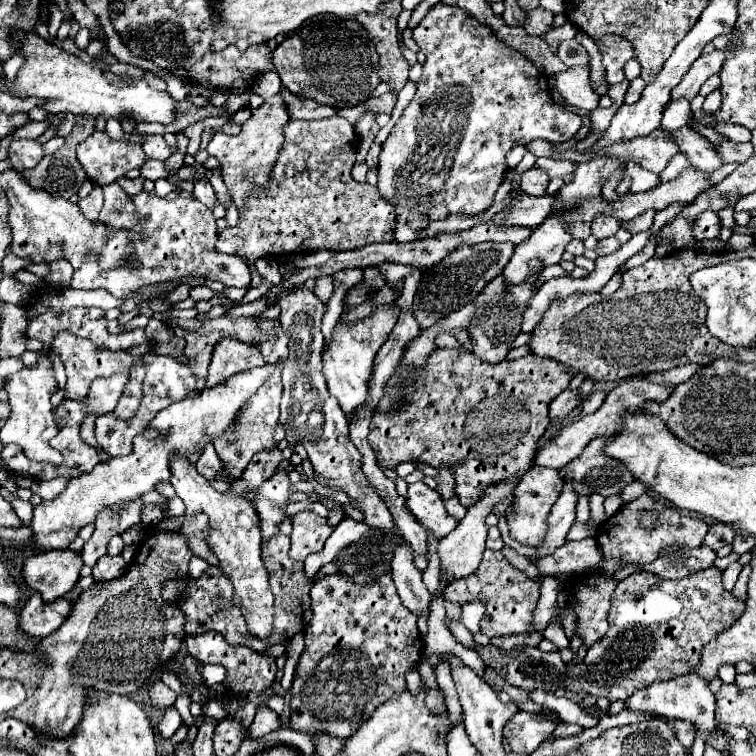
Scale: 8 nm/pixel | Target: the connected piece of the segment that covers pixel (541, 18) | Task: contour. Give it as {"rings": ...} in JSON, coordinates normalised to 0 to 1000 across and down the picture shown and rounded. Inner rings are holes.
{"rings":[[[717,11],[701,13],[701,19],[696,21],[696,29],[693,29],[693,40],[701,48],[714,48],[730,37],[730,21],[733,21],[730,16],[717,13]]]}

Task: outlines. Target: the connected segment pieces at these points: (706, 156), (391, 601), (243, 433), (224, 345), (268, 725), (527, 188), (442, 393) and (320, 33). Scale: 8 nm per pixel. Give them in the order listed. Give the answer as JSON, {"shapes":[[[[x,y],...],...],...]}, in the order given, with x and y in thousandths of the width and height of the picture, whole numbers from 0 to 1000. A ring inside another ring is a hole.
{"shapes":[[[[910,167],[889,175],[894,180],[894,190],[899,190],[899,201],[905,201],[913,212],[913,217],[929,228],[944,228],[960,214],[952,209],[947,196],[929,183],[926,177],[915,175]]],[[[442,757],[421,765],[410,780],[413,820],[405,828],[405,860],[399,862],[386,902],[384,963],[397,968],[439,968],[463,976],[511,926],[537,913],[534,892],[558,876],[561,849],[550,831],[550,815],[529,796],[516,759],[497,762],[495,770],[474,775],[466,759]]],[[[362,497],[354,503],[354,508],[344,513],[344,519],[339,519],[339,524],[333,524],[328,540],[317,545],[317,571],[312,571],[312,582],[307,582],[307,587],[296,587],[296,582],[291,582],[291,587],[283,587],[286,601],[291,603],[296,622],[304,632],[315,632],[325,622],[325,614],[333,608],[336,601],[365,593],[362,569],[370,561],[370,524],[373,524],[373,505],[368,497]]],[[[294,447],[280,466],[280,479],[278,479],[278,492],[272,511],[278,513],[280,508],[299,503],[302,497],[312,492],[323,492],[339,484],[352,484],[349,471],[344,468],[344,460],[336,455],[323,455],[307,447]]],[[[344,934],[339,939],[339,950],[336,955],[331,958],[331,974],[333,976],[344,976],[360,966],[368,966],[370,963],[370,950],[362,939],[357,939],[354,934]]],[[[701,222],[689,234],[690,255],[701,259],[720,259],[724,254],[725,238],[728,233],[720,225]]],[[[577,463],[571,466],[563,481],[563,497],[569,508],[563,513],[550,516],[550,529],[540,534],[540,540],[519,553],[508,556],[508,550],[497,550],[489,561],[487,585],[497,601],[497,611],[505,622],[521,622],[532,611],[561,611],[579,622],[598,622],[603,643],[608,651],[608,664],[622,669],[638,656],[638,648],[648,640],[669,635],[677,627],[696,624],[709,601],[709,582],[720,574],[720,566],[728,561],[725,534],[733,524],[751,513],[757,500],[749,487],[741,487],[733,476],[714,471],[693,471],[685,476],[664,476],[661,481],[640,481],[627,468],[611,463]]],[[[418,21],[405,26],[386,48],[365,61],[360,79],[373,111],[386,124],[444,146],[479,138],[503,111],[500,71],[487,42],[468,24]]]]}

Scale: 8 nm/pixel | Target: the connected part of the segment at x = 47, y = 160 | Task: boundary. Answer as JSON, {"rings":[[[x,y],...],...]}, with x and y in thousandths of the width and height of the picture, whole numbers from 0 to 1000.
{"rings":[[[101,153],[101,159],[103,167],[98,169],[95,180],[87,183],[87,193],[79,196],[79,201],[58,206],[48,222],[29,225],[37,243],[48,249],[69,246],[69,257],[74,262],[93,262],[98,254],[103,254],[108,238],[116,235],[101,209],[101,193],[122,177],[124,159],[116,159],[116,153]]]}

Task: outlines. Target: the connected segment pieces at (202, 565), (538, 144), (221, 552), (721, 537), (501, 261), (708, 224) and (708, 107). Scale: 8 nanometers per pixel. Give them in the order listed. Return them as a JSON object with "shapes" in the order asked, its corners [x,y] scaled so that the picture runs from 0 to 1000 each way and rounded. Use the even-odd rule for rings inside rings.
{"shapes":[[[[254,738],[254,746],[251,746],[251,759],[249,759],[249,767],[254,767],[254,770],[259,770],[272,754],[275,754],[275,743],[272,741],[267,741],[267,738]]],[[[704,185],[704,190],[696,190],[696,196],[706,204],[706,206],[730,206],[730,193],[722,185]]],[[[233,608],[228,614],[228,643],[235,659],[246,667],[246,680],[270,677],[278,685],[278,712],[275,720],[291,741],[291,751],[304,762],[310,772],[310,799],[320,807],[331,839],[344,847],[354,847],[362,839],[362,788],[354,772],[354,757],[347,743],[347,714],[344,698],[339,693],[339,675],[323,656],[304,656],[286,651],[270,630],[265,630],[249,608]]],[[[947,690],[947,693],[939,693],[939,701],[937,701],[937,706],[934,706],[934,712],[931,712],[929,720],[931,720],[931,722],[939,722],[942,728],[952,728],[955,722],[968,720],[971,706],[974,706],[974,704],[971,704],[968,696]]],[[[640,320],[640,323],[611,323],[601,333],[595,333],[585,347],[571,352],[558,362],[558,370],[553,376],[550,392],[548,392],[548,421],[553,423],[556,434],[569,434],[582,421],[593,418],[593,413],[603,413],[603,407],[611,407],[614,402],[624,399],[638,381],[651,373],[661,360],[667,357],[667,349],[677,341],[680,323],[677,320]]],[[[931,280],[931,286],[923,286],[918,291],[915,307],[921,315],[947,317],[952,312],[952,302],[955,302],[955,294],[952,294],[950,283],[947,280]]],[[[950,116],[933,128],[930,144],[938,149],[946,149],[952,144],[954,139],[955,139],[955,126],[952,116]]]]}

